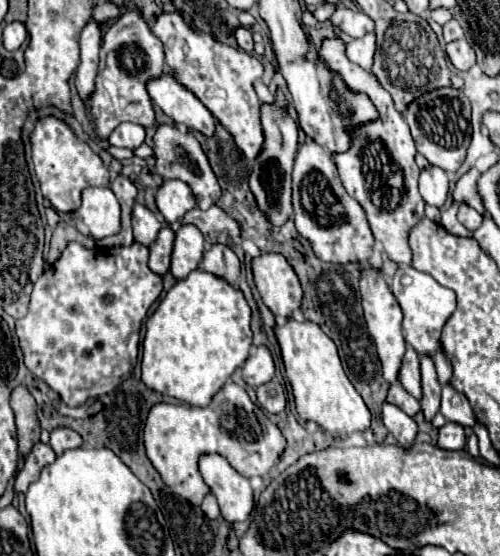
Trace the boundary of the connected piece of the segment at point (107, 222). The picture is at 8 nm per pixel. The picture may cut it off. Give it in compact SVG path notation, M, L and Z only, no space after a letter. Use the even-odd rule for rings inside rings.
M85 188L83 204L73 214L75 228L91 236L93 240L103 240L105 236L115 236L121 228L119 202L111 188Z

